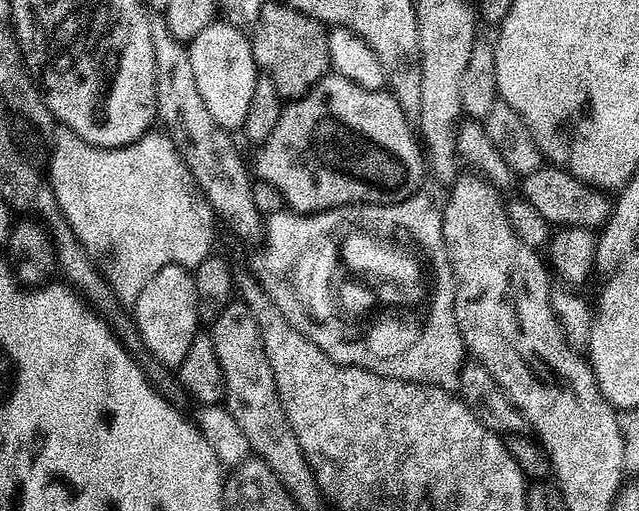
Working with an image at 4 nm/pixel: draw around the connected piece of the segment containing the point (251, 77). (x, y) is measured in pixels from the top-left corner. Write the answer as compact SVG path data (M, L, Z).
M218 18L207 26L207 30L195 34L195 38L188 41L187 47L191 54L195 83L207 104L207 110L211 112L211 118L215 118L215 122L219 122L219 126L224 128L244 129L247 109L259 75L253 57L252 39L242 29Z

